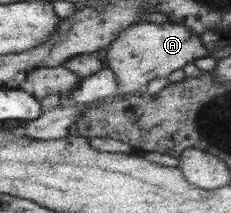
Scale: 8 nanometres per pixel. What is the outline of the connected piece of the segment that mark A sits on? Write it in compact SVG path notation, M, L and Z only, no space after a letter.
M149 21L128 24L125 30L106 49L108 66L116 79L116 95L127 95L141 92L153 78L167 78L174 70L184 68L186 64L196 62L198 58L209 56L202 43L201 36L190 31L180 23L154 23Z

